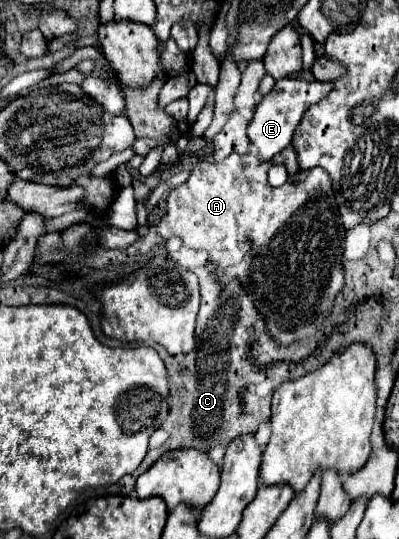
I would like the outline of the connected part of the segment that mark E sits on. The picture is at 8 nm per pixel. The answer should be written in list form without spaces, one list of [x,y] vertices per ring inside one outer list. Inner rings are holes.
[[[280,79],[280,81],[276,81],[272,93],[260,101],[260,105],[254,111],[254,117],[248,123],[248,137],[266,161],[290,145],[294,131],[296,131],[302,115],[306,113],[306,109],[310,105],[318,103],[324,95],[328,95],[330,87],[332,87],[332,81],[316,81],[316,79],[314,81],[304,81],[304,79]]]

